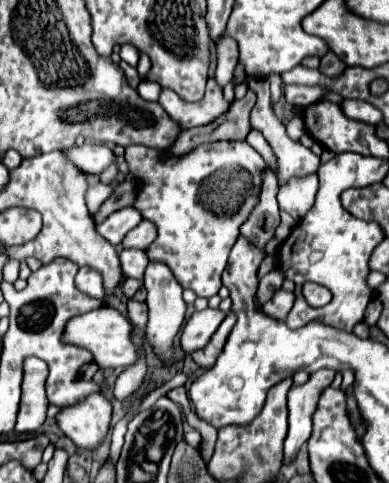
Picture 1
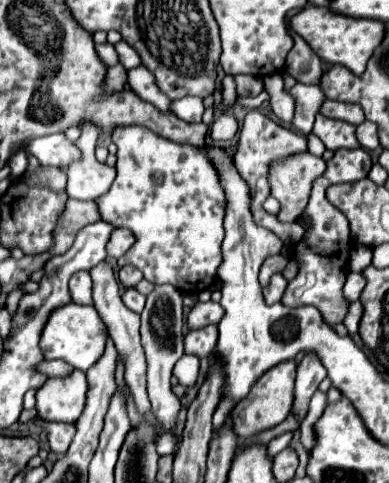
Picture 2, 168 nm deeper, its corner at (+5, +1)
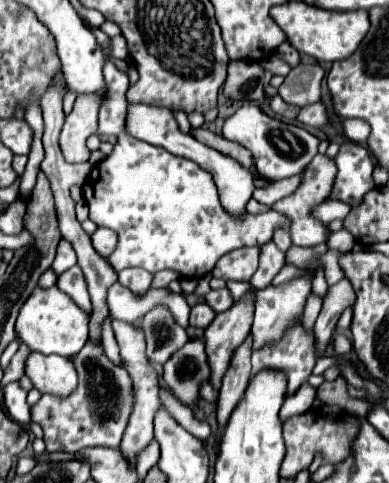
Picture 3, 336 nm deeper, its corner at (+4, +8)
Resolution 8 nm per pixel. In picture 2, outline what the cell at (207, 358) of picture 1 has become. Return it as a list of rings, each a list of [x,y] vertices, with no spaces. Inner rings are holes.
[[[208,325],[198,331],[188,331],[184,337],[184,353],[206,359],[214,353],[218,341],[218,325]]]

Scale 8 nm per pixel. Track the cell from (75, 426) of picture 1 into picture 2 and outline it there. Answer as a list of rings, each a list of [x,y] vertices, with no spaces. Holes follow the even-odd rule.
[[[74,371],[66,379],[50,377],[36,393],[38,417],[46,423],[76,423],[88,393],[86,373]]]

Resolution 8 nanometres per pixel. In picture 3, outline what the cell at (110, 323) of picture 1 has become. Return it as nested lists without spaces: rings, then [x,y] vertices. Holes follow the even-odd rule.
[[[37,286],[19,310],[15,332],[21,338],[21,342],[29,346],[29,350],[37,350],[41,354],[59,354],[59,356],[69,358],[85,346],[89,338],[89,318],[57,286],[47,288],[47,290]]]

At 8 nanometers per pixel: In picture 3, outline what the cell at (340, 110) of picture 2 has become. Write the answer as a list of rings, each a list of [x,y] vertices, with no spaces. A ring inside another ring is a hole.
[[[319,64],[295,66],[279,86],[279,96],[295,106],[319,102]]]

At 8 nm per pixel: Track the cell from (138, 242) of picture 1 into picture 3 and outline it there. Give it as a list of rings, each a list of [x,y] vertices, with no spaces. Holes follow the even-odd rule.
[[[97,228],[97,230],[91,234],[91,244],[93,244],[93,248],[95,248],[103,258],[107,258],[107,256],[113,252],[115,244],[117,244],[117,236],[115,236],[115,232],[109,230],[109,228]]]

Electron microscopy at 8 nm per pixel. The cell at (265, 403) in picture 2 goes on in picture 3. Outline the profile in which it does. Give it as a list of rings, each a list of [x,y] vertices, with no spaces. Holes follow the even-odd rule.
[[[303,324],[287,328],[285,336],[273,348],[259,348],[253,352],[253,374],[263,368],[277,368],[287,374],[287,394],[293,394],[303,382],[307,382],[315,362],[317,348],[313,348],[313,332],[307,332]]]

